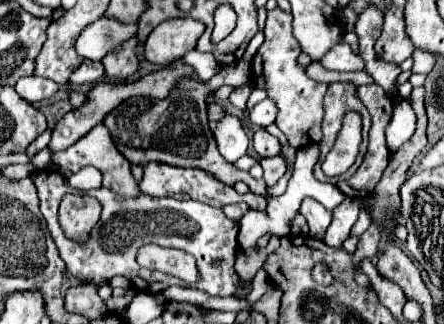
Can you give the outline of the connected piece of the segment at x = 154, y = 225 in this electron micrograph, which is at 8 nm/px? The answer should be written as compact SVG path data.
M35 171L31 175L35 189L41 199L41 213L47 221L47 227L51 231L51 237L59 249L61 259L67 265L67 271L75 275L83 283L95 283L103 285L115 275L127 277L135 289L147 291L151 295L165 291L167 287L141 287L141 285L185 285L183 281L161 273L161 271L147 271L135 261L137 249L147 243L157 243L161 247L175 247L181 249L197 259L201 281L197 285L191 285L195 289L205 291L211 297L235 297L239 277L233 269L239 243L237 243L237 231L239 225L231 221L223 209L213 209L209 205L197 203L197 201L175 201L175 199L157 199L139 195L135 199L119 197L117 193L111 193L109 189L95 189L89 195L93 195L101 205L103 213L97 223L97 227L91 231L91 239L87 245L77 245L75 241L69 241L63 235L63 229L57 223L57 207L59 207L59 183L67 183L67 179L59 171Z

